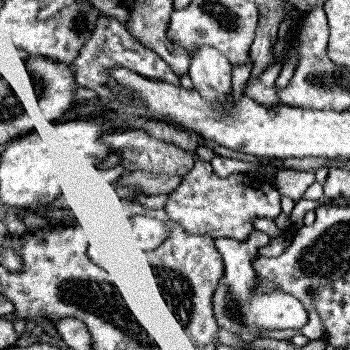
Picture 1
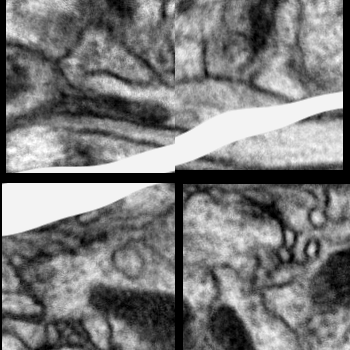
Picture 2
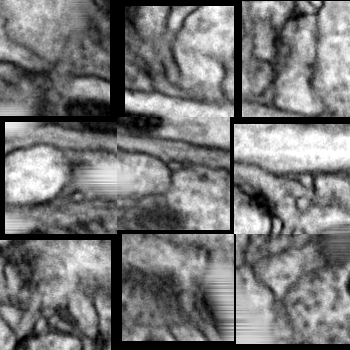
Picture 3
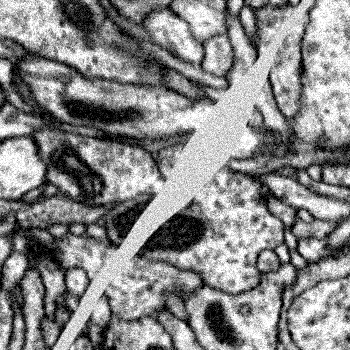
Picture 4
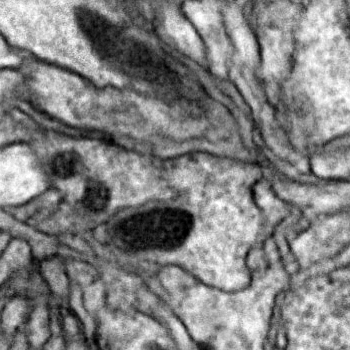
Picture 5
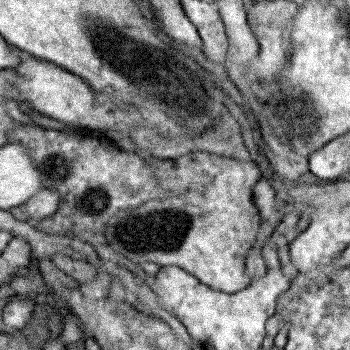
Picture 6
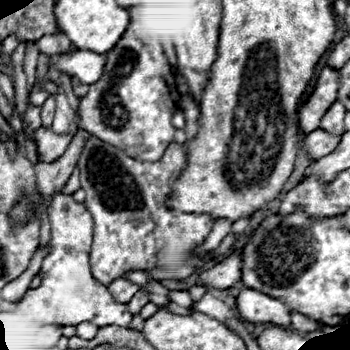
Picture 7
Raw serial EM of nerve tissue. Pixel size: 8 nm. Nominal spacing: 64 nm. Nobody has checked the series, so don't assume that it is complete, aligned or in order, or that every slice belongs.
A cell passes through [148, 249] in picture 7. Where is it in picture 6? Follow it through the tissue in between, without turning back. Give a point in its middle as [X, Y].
[207, 224]

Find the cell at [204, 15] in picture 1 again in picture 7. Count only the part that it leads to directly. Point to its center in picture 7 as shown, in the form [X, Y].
[332, 122]

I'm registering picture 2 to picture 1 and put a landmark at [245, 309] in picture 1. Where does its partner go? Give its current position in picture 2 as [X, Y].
[246, 336]

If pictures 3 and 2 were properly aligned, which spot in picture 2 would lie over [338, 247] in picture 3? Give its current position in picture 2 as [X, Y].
[349, 278]

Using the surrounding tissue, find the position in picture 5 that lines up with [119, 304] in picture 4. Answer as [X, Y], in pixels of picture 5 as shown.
[114, 301]

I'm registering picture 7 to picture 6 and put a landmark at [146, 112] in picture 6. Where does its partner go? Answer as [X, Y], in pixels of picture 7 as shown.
[218, 121]

